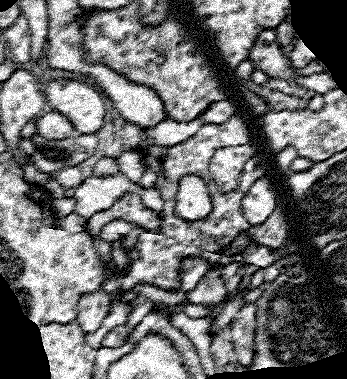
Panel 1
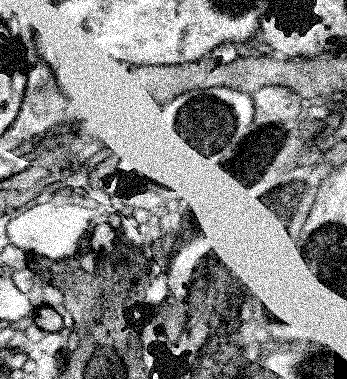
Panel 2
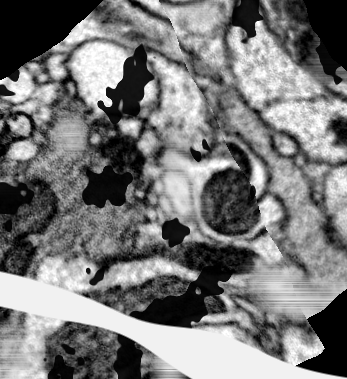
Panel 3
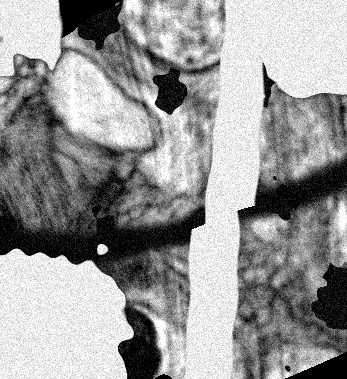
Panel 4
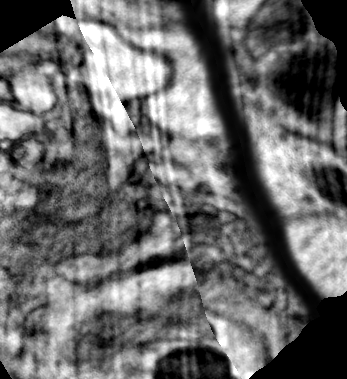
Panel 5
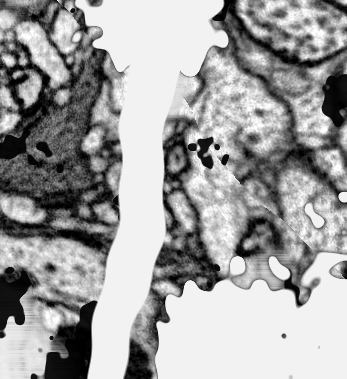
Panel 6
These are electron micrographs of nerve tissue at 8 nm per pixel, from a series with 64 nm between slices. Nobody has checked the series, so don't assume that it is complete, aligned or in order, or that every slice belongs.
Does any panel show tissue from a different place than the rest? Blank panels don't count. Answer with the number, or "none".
1

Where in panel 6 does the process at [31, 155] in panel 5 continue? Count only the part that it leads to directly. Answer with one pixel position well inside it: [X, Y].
[27, 84]

